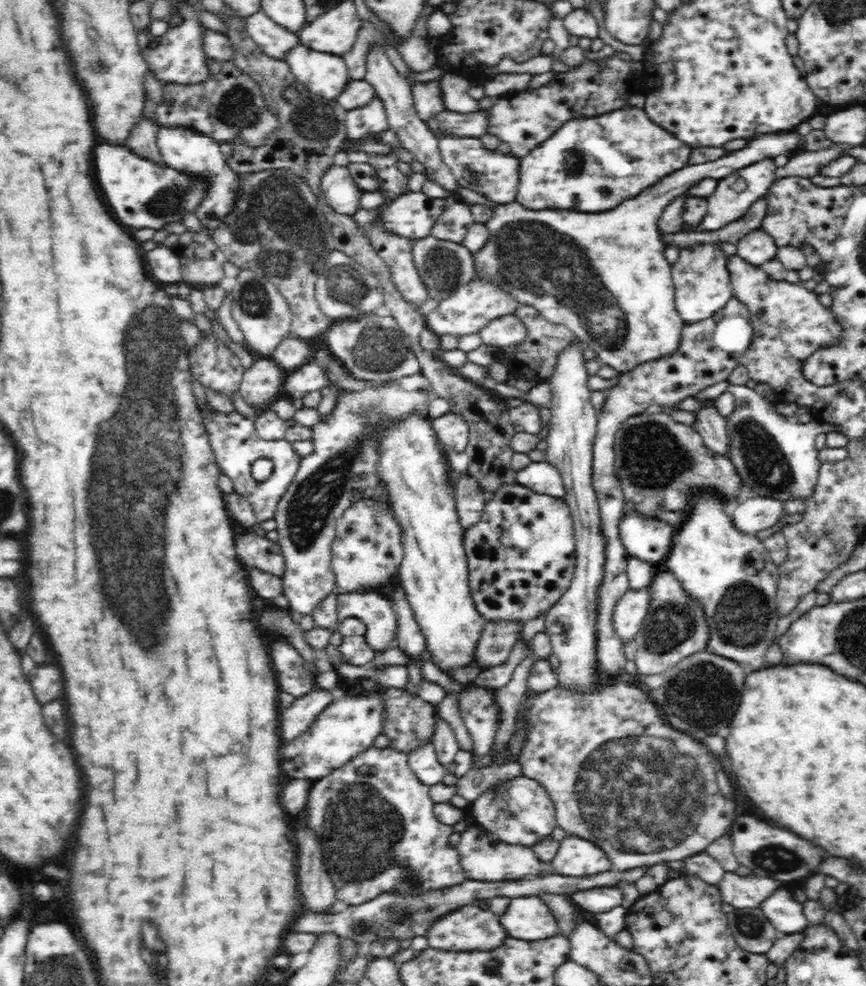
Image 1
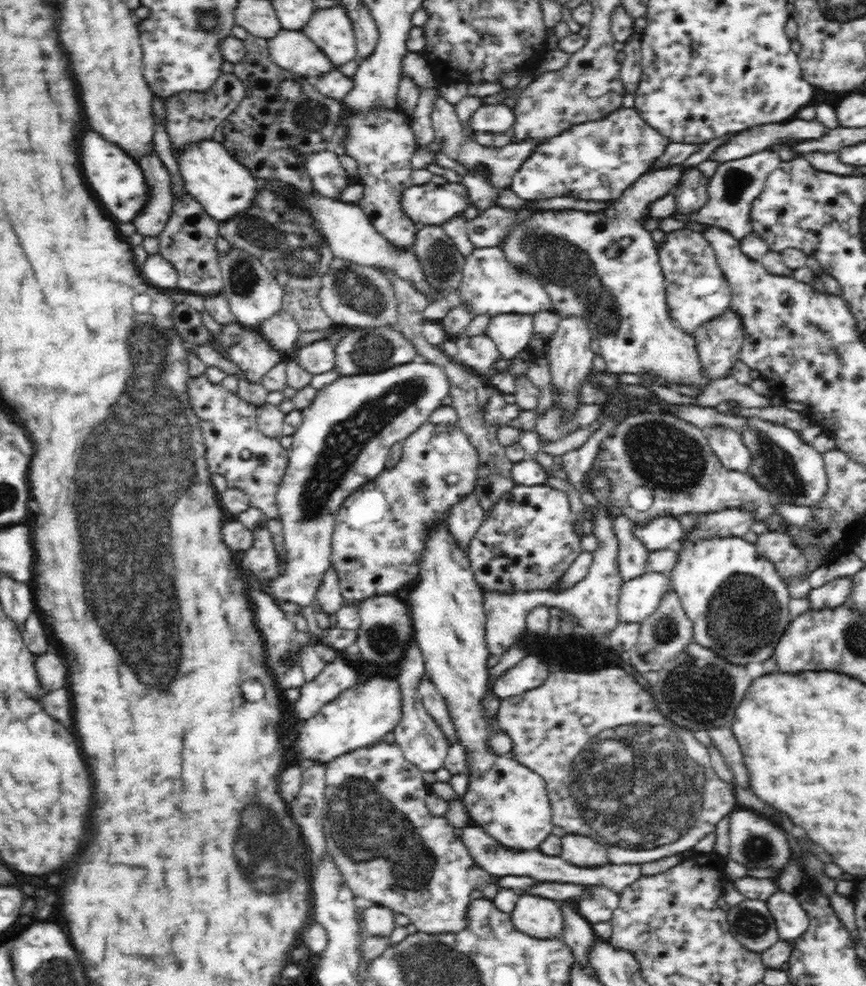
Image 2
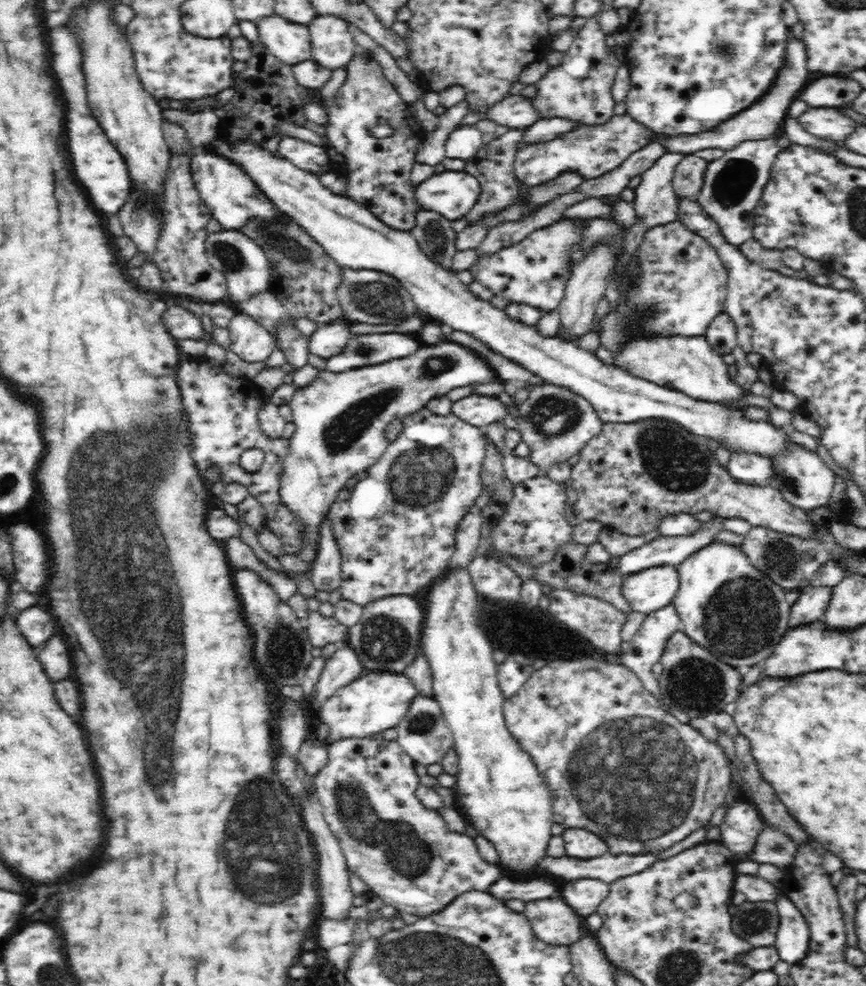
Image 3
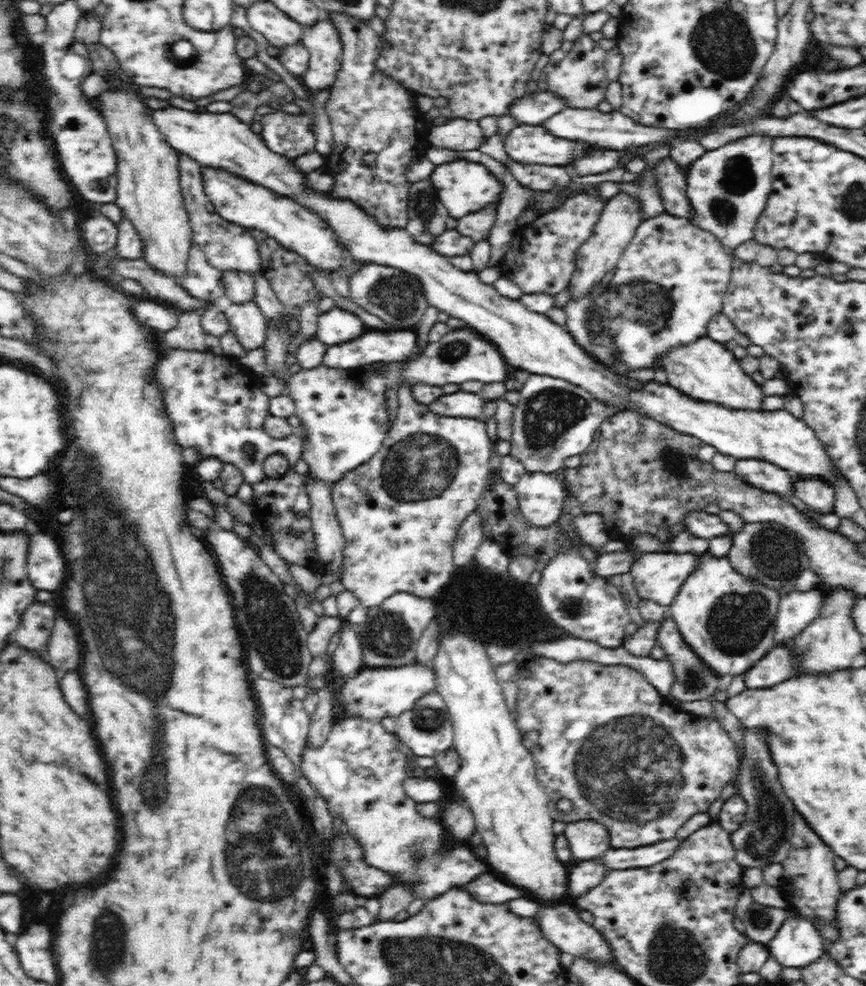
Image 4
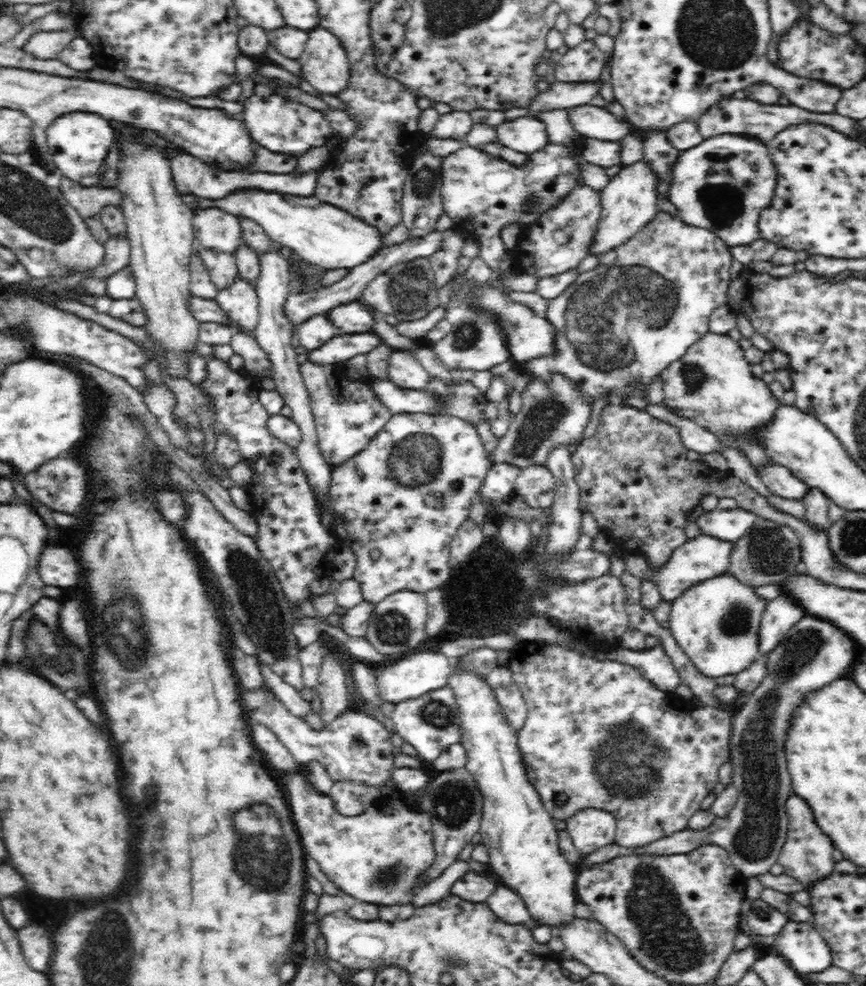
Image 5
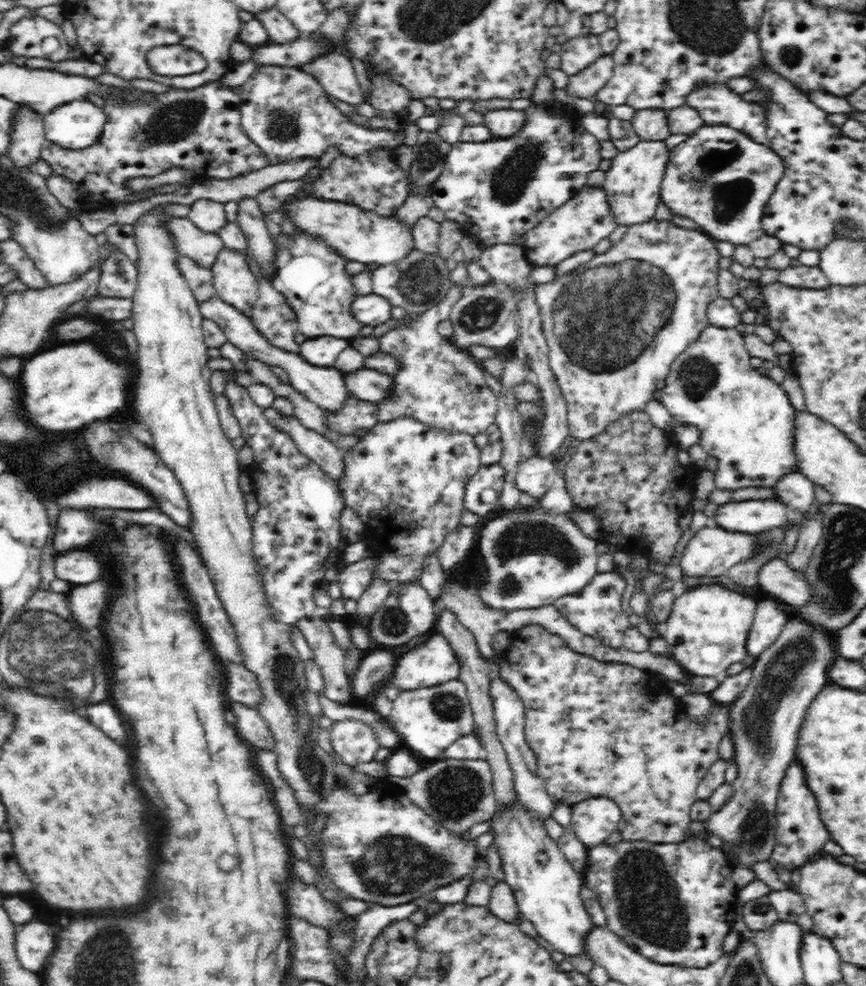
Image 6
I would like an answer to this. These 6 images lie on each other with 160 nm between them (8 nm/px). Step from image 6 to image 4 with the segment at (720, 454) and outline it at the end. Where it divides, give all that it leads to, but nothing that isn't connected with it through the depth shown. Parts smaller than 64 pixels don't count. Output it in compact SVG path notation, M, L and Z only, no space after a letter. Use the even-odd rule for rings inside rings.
M708 335L696 340L696 342L686 344L684 347L677 347L670 350L668 354L660 360L655 368L646 368L638 374L629 374L630 378L640 381L650 379L654 372L663 369L669 376L670 386L677 388L691 399L702 401L703 403L716 403L732 411L758 411L761 410L762 393L761 386L754 383L749 373L746 373L739 364L739 360L732 355L732 351L727 350L723 344L710 339Z

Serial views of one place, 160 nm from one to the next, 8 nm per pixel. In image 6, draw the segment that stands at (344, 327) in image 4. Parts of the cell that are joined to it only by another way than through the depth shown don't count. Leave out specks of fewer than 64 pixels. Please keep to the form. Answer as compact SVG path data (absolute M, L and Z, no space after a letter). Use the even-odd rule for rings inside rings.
M374 293L360 296L353 300L352 313L362 326L378 326L387 322L390 316L392 305L382 296Z

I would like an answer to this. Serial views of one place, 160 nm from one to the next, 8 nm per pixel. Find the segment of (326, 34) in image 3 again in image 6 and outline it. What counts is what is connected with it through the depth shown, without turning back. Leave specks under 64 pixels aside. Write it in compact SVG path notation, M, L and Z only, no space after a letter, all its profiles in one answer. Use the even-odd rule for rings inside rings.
M327 51L313 63L307 64L306 70L329 96L351 105L364 102L363 88L358 82L355 68L342 52Z

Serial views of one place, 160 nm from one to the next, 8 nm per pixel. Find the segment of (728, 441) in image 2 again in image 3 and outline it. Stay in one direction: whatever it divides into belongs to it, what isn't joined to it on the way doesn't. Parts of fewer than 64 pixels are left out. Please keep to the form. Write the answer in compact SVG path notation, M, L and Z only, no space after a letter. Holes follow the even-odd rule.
M743 451L730 452L730 459L725 469L734 479L746 484L758 486L773 483L773 465L768 457L744 454Z

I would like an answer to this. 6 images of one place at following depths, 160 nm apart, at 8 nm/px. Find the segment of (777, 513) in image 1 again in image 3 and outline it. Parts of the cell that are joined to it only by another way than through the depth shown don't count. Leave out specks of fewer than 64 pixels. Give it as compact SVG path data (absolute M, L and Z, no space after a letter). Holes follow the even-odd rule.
M717 515L712 517L709 522L703 524L703 526L693 535L674 536L674 537L658 537L656 540L652 540L649 544L644 544L640 548L633 549L630 552L622 555L619 558L619 571L624 575L630 575L640 572L645 568L652 568L655 565L679 565L684 562L692 553L696 553L715 541L717 535L726 530L724 527L726 519L718 517Z

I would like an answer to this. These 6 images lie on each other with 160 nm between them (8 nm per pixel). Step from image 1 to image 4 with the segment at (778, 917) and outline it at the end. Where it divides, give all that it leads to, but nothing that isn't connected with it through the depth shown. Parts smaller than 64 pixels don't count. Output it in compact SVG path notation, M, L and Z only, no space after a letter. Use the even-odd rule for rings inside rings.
M787 911L787 918L782 926L777 930L774 939L766 944L767 950L782 967L798 968L809 967L810 964L816 963L823 956L825 942L820 936L820 932L812 921L800 917L795 911Z

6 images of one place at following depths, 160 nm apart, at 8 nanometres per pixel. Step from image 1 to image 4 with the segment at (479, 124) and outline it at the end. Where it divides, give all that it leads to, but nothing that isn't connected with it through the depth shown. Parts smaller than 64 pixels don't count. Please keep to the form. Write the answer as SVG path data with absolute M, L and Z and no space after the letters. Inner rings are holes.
M536 91L517 99L506 115L513 117L518 125L543 125L543 123L566 108L564 99L550 91Z

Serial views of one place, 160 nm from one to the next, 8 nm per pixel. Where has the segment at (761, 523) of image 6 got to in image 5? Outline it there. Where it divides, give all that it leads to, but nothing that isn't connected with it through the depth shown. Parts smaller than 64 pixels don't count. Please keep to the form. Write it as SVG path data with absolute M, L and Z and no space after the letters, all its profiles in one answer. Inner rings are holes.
M746 510L706 511L697 519L700 531L722 541L736 542L757 523L758 515Z

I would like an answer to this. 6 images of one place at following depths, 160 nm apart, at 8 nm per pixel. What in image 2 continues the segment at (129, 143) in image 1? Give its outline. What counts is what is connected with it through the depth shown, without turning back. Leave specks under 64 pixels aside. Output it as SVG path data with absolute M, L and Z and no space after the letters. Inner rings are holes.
M154 144L148 154L136 160L149 186L149 201L131 223L138 234L158 237L173 213L174 196L171 193L169 170L156 154Z

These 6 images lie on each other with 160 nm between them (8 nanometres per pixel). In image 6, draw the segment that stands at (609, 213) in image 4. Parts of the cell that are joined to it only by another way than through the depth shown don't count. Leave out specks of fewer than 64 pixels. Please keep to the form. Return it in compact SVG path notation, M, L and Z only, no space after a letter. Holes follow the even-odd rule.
M642 140L626 152L619 152L611 160L611 167L605 172L603 188L618 226L628 228L654 219L656 207L661 200L660 189L668 161L668 148L664 141Z

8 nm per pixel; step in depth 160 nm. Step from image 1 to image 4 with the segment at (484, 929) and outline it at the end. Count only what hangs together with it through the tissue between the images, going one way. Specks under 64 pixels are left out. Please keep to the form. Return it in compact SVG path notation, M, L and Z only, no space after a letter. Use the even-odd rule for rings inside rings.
M340 716L322 746L310 746L308 743L304 746L300 767L318 796L326 802L332 820L340 819L343 822L340 827L346 827L346 832L351 832L364 845L365 860L374 868L392 874L390 886L402 885L414 895L414 899L426 903L450 889L470 884L490 869L469 843L449 840L440 816L427 818L416 810L417 802L406 794L404 788L410 774L399 742L396 734L386 732L381 722Z

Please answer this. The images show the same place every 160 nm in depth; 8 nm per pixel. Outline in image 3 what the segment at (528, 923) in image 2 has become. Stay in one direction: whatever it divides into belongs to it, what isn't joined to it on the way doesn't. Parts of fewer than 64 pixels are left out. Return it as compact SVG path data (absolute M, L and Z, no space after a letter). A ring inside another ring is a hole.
M560 898L538 899L532 902L524 902L522 915L530 921L534 934L541 942L560 946L572 945L580 939L584 926L584 918L580 916L568 903Z

